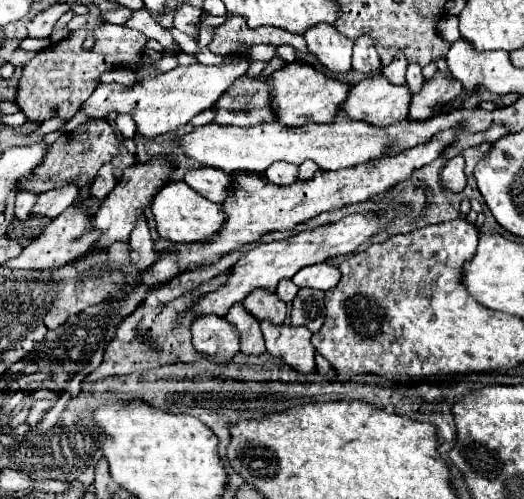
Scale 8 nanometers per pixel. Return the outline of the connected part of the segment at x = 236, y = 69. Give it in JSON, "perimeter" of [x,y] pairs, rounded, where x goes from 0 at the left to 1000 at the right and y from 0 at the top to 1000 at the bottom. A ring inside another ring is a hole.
{"perimeter":[[[462,96],[454,108],[427,112],[427,124],[420,132],[389,132],[389,128],[363,128],[363,132],[340,132],[324,144],[279,156],[271,164],[233,172],[233,168],[191,168],[172,200],[164,200],[153,220],[176,236],[202,236],[210,224],[225,228],[248,228],[260,248],[260,269],[271,277],[298,277],[317,265],[332,265],[336,257],[359,248],[374,228],[382,228],[393,216],[405,216],[416,196],[435,184],[435,176],[447,168],[450,156],[458,156],[473,132],[477,120],[466,112],[469,96]]]}

